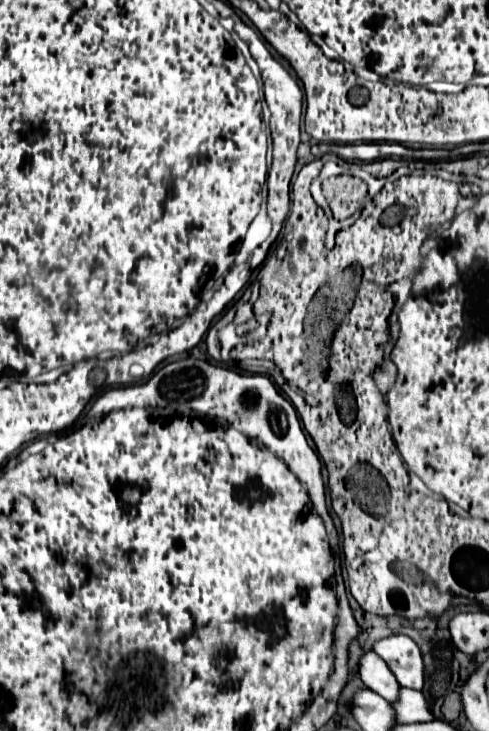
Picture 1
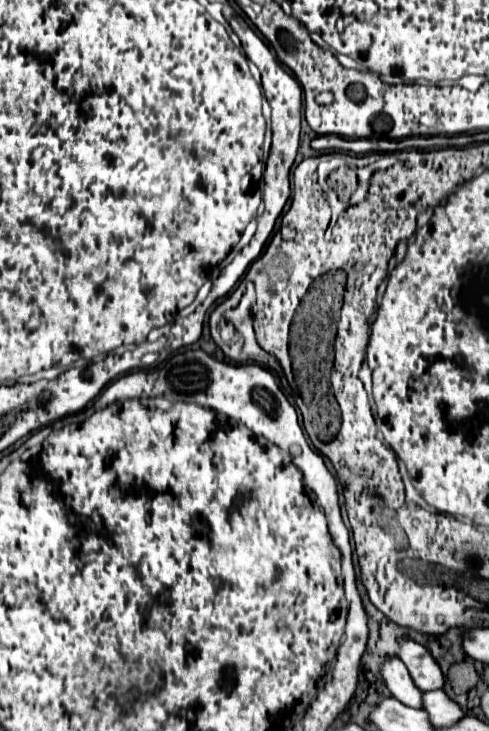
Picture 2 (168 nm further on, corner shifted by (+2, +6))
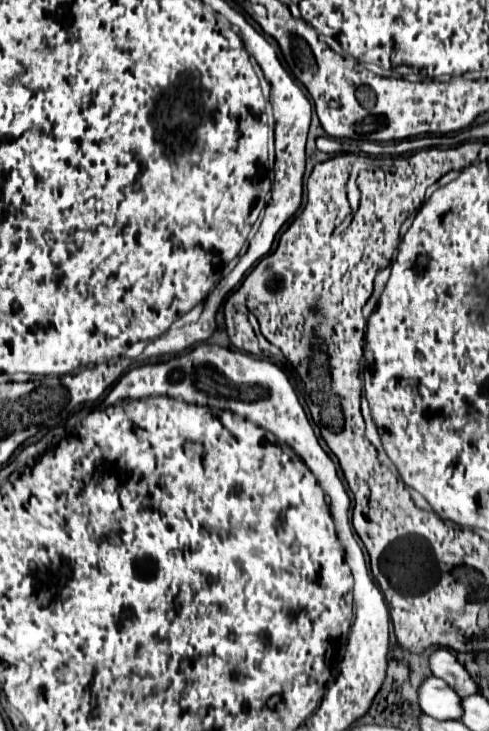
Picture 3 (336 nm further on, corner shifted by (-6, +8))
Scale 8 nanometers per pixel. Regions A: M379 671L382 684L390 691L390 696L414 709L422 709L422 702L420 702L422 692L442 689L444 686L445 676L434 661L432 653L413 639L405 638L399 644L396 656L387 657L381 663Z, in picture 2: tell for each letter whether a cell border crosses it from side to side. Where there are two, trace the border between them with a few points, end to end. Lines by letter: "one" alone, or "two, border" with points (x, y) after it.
A: two, border (395, 656), (406, 667), (412, 682), (422, 691)

